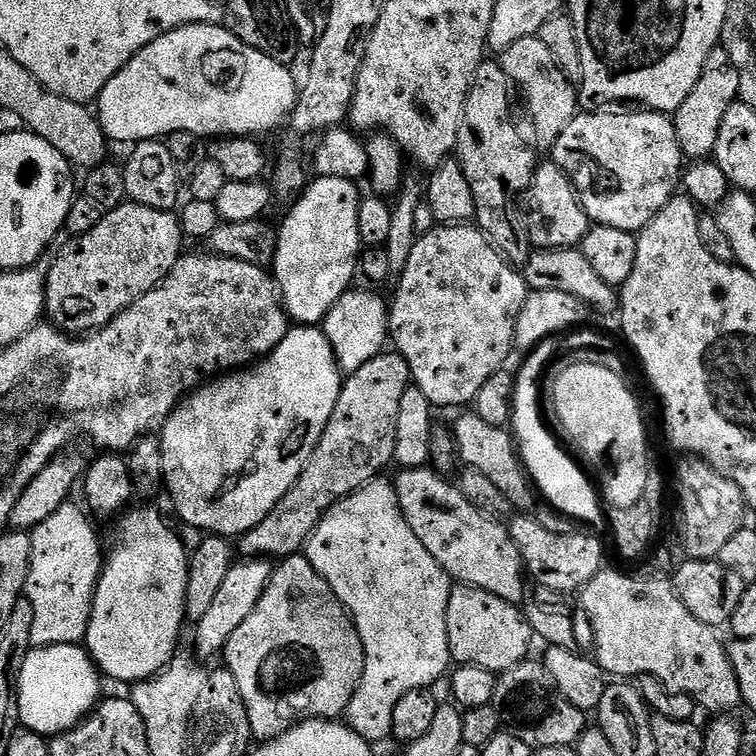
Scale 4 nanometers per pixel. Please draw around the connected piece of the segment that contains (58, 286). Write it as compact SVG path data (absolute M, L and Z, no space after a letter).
M126 202L106 212L102 222L98 222L98 226L90 230L90 234L82 234L67 242L69 244L57 254L56 261L51 267L47 267L44 311L53 328L79 338L89 332L96 332L99 328L105 328L118 313L157 288L179 262L185 251L186 237L179 215L175 211L163 212L150 206Z

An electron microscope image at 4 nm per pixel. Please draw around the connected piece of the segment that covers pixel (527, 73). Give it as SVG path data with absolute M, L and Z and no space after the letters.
M540 36L514 42L510 50L499 53L498 63L504 68L509 81L517 89L520 87L528 99L528 112L532 115L532 128L536 131L535 143L541 149L552 149L554 142L558 142L558 134L562 134L562 130L566 130L566 126L570 126L572 119L578 115L577 85L560 69L554 54L550 54Z

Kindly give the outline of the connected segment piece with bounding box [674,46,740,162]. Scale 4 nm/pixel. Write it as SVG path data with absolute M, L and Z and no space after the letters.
M717 46L710 50L710 58L706 58L706 66L702 70L702 78L698 78L698 86L690 90L690 98L686 98L686 102L682 102L682 106L674 113L680 150L689 161L707 161L715 153L722 118L731 104L737 103L739 95L740 79L734 66L734 58L730 58L730 54L726 54L722 46Z

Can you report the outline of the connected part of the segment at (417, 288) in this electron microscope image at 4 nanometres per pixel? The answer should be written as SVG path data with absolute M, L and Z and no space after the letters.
M472 224L467 225L441 225L421 237L417 237L414 249L410 252L410 258L407 259L406 270L401 272L398 280L398 288L395 298L392 298L389 309L389 335L395 349L411 368L413 383L422 390L427 400L433 407L452 408L464 404L471 405L486 384L488 378L492 377L498 369L507 365L507 358L515 347L516 326L518 314L521 313L522 306L525 305L525 299L529 294L529 287L524 280L523 273L518 271L513 265L504 259L490 239Z

